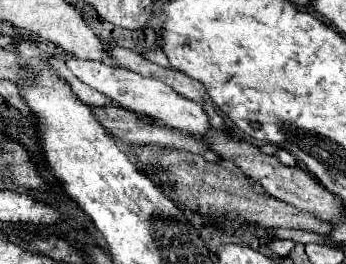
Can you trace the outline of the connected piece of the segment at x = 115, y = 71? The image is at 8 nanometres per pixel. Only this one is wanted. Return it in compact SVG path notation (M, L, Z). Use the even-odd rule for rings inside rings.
M67 59L67 65L73 71L73 75L77 75L85 85L101 91L111 101L115 101L119 107L151 115L159 123L163 123L167 127L173 127L173 129L179 129L179 131L187 131L187 133L205 133L209 129L209 117L199 103L183 99L169 85L165 85L157 79L147 79L147 77L141 77L133 71L119 69L119 67L113 67L109 63L99 63L99 61Z

